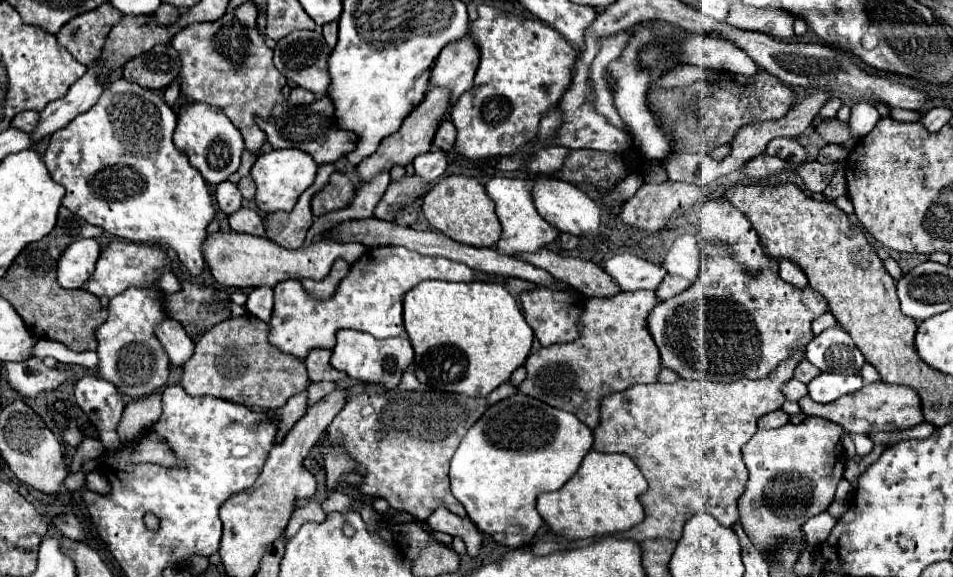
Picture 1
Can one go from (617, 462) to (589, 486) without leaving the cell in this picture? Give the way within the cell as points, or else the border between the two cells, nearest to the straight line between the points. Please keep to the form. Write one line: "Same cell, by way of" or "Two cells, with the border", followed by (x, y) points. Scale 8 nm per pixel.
Same cell, by way of (606, 477)

